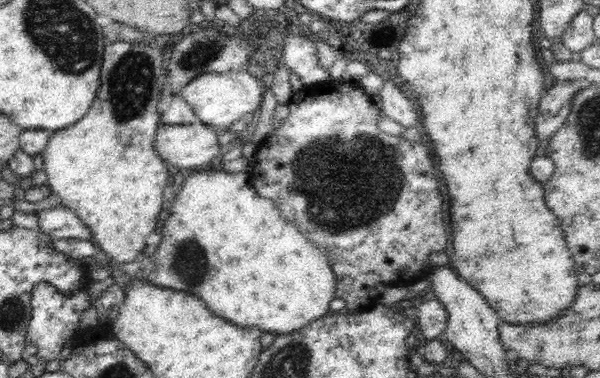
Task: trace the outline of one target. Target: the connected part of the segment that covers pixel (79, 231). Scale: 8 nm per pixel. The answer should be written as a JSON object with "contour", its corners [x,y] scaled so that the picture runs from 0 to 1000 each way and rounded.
{"contour":[[[105,545],[57,561],[67,608],[88,632],[150,635],[152,606],[120,558]]]}

